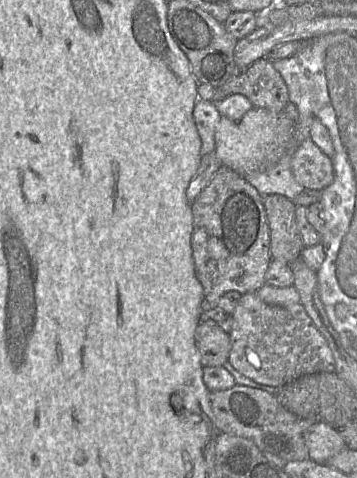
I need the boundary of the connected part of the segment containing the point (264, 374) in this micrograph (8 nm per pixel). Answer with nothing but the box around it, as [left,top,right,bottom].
[229,292,335,388]

